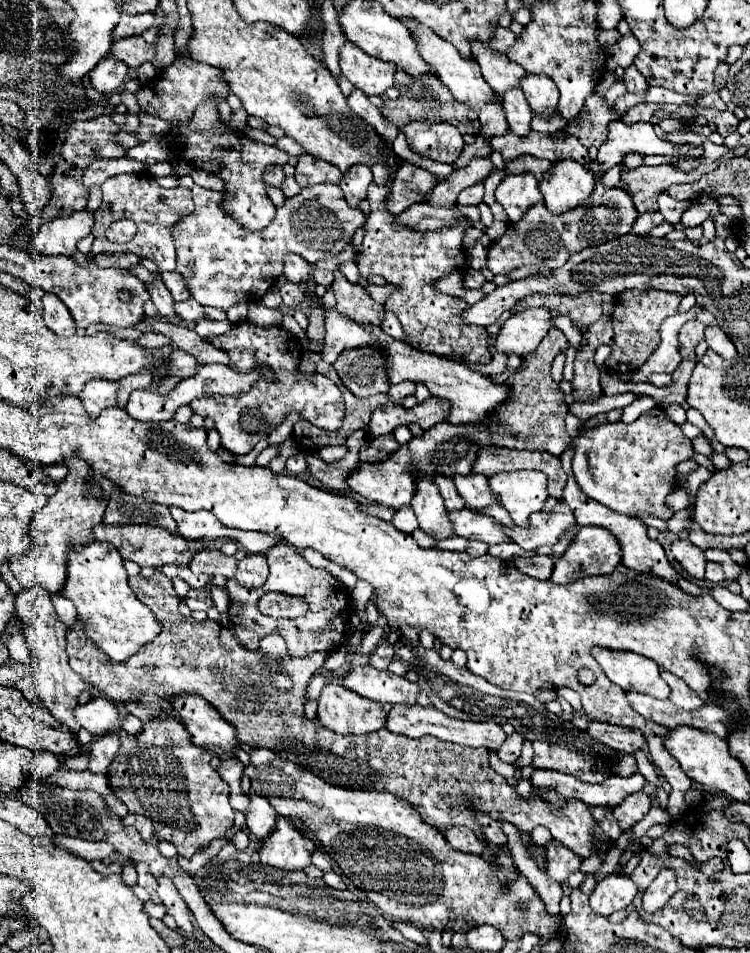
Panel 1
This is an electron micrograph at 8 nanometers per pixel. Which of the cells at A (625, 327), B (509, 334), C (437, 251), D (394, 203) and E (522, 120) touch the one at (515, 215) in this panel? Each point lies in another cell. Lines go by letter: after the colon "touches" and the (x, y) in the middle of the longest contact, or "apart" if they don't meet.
A: apart
B: apart
C: apart
D: apart
E: apart

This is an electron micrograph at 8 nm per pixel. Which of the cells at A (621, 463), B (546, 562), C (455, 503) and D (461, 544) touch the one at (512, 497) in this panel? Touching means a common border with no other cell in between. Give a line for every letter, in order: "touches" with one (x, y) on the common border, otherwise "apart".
A: apart
B: apart
C: apart
D: apart

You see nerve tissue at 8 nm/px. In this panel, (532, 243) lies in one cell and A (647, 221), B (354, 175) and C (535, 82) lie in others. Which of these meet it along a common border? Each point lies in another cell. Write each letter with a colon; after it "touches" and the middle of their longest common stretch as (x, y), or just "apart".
A: touches (633, 223)
B: apart
C: apart

